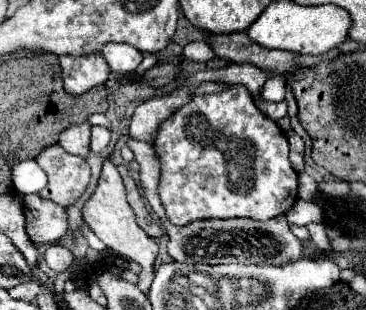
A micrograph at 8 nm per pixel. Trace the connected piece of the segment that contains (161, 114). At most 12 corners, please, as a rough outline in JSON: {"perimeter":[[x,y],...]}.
{"perimeter":[[204,81],[140,103],[128,135],[154,143],[158,125],[190,95],[216,93],[228,83]]}

